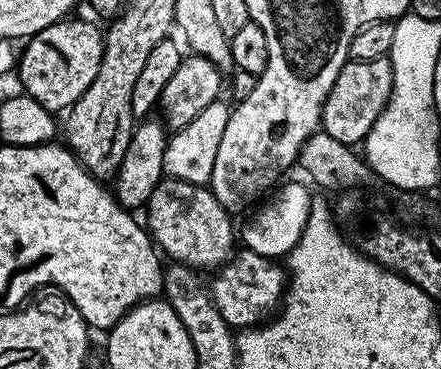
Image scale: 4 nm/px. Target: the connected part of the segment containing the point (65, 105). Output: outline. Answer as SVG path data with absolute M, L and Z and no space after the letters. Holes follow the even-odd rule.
M67 18L60 23L40 29L40 33L25 40L16 59L16 76L22 82L21 90L31 95L44 109L55 113L65 112L96 81L104 53L104 35L82 19ZM63 110L63 111L62 111ZM62 111L62 112L61 112Z

